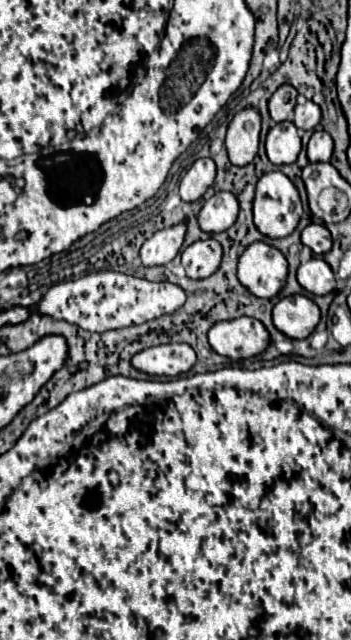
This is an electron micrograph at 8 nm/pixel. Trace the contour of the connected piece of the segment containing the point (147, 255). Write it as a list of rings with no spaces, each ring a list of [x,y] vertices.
[[[174,224],[170,228],[158,230],[140,248],[140,260],[144,266],[168,264],[176,258],[186,236],[186,224]]]

